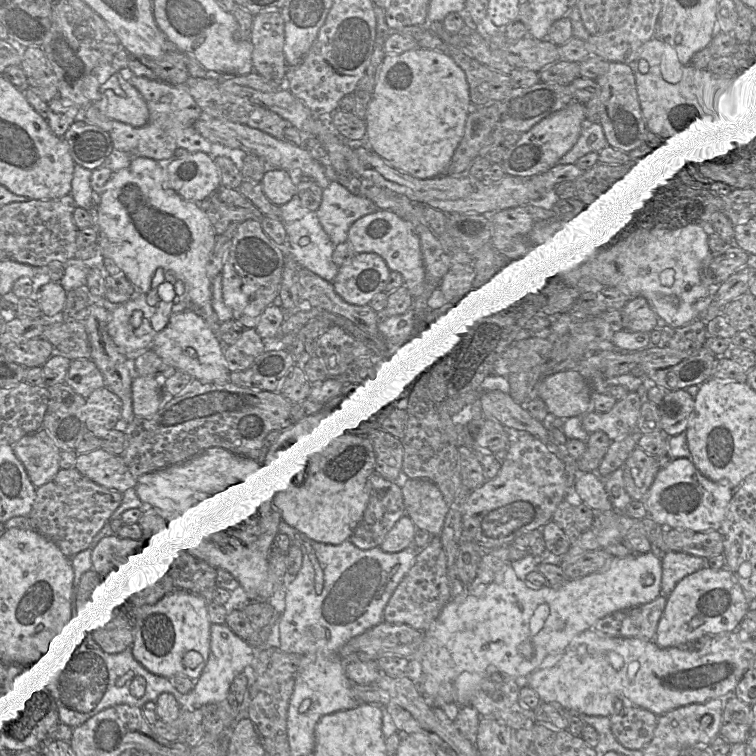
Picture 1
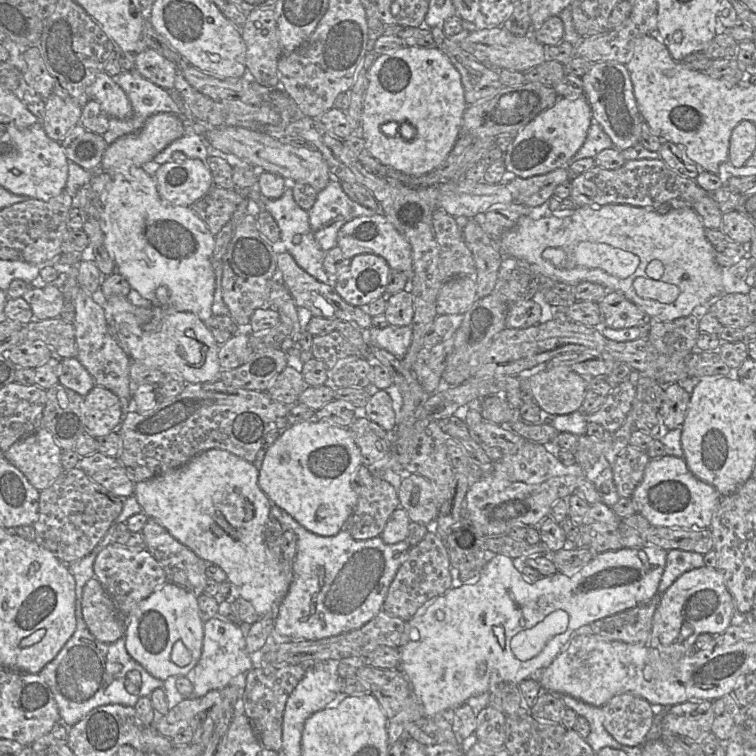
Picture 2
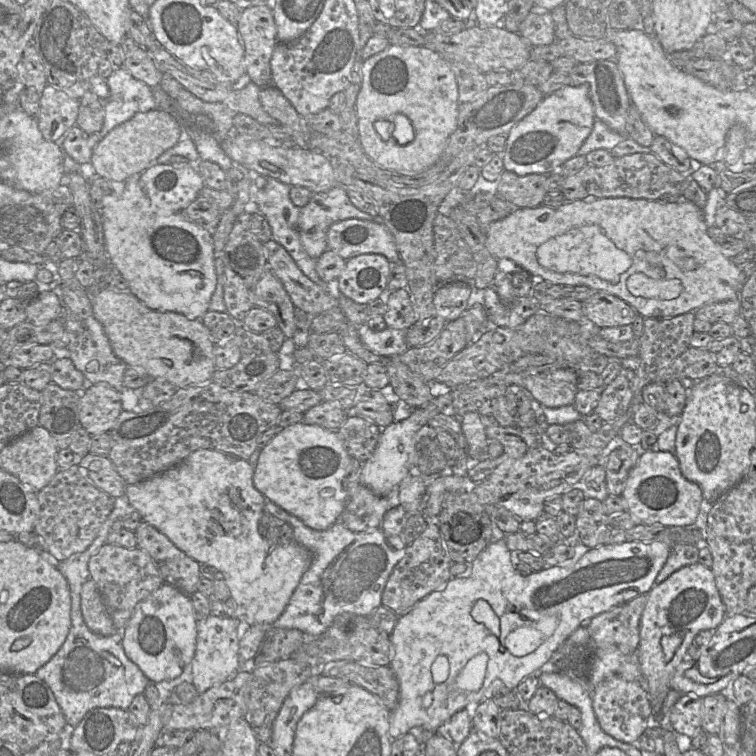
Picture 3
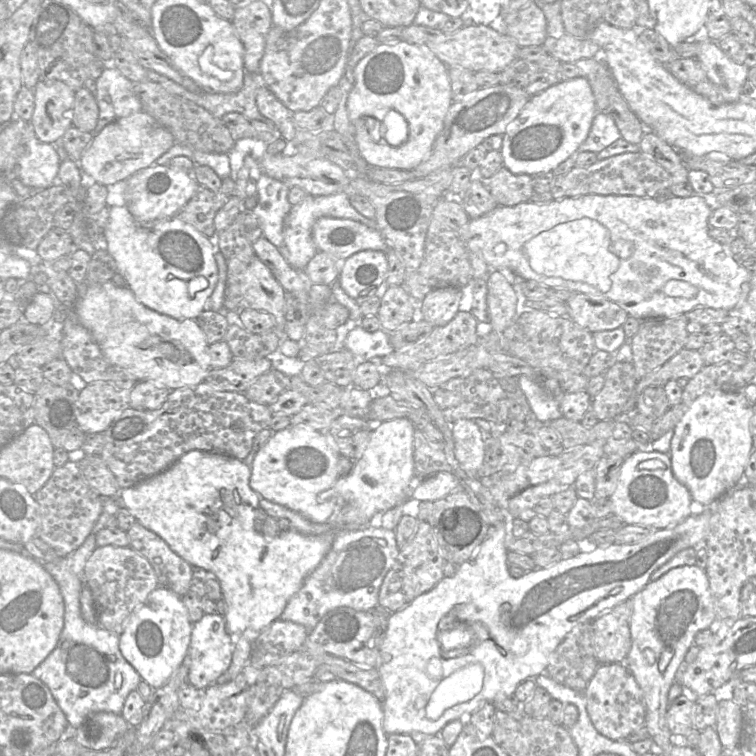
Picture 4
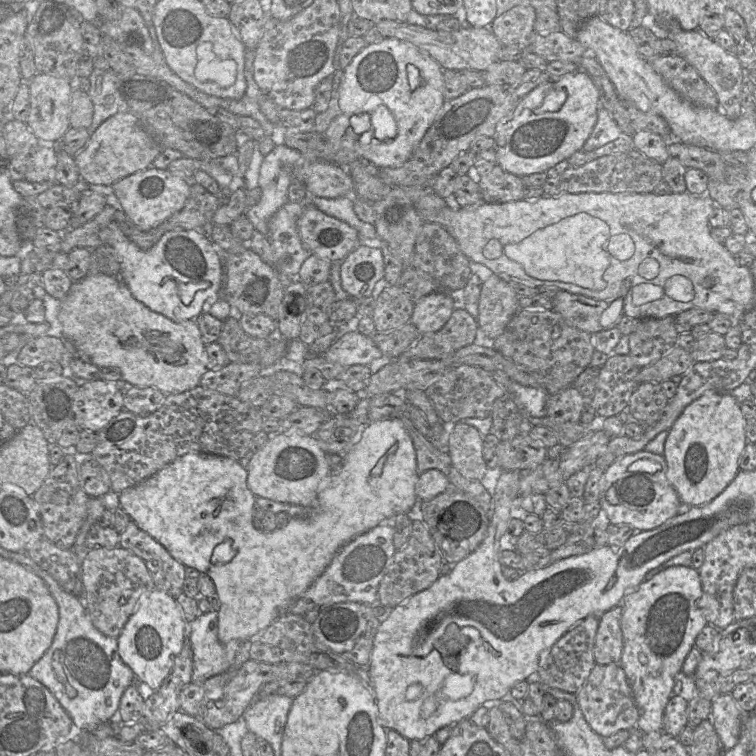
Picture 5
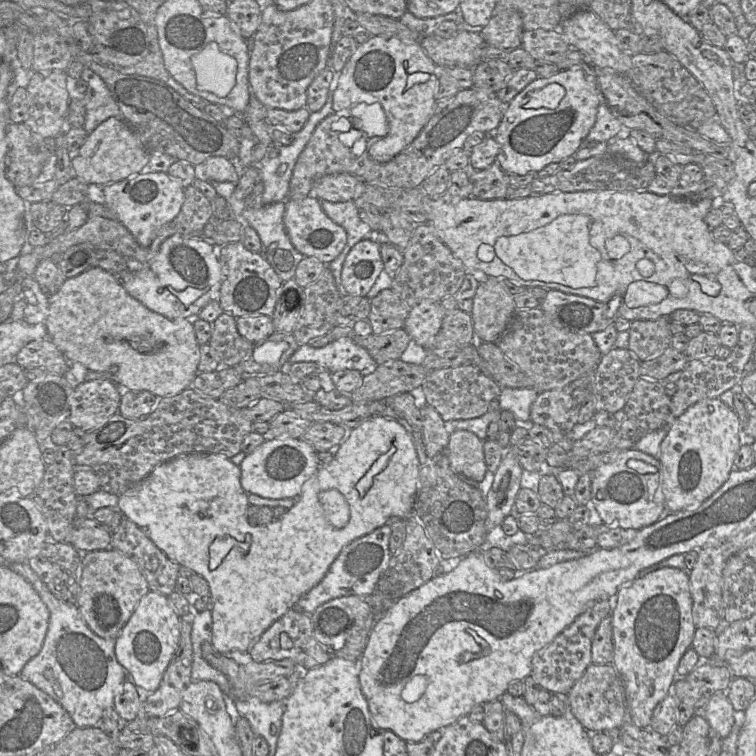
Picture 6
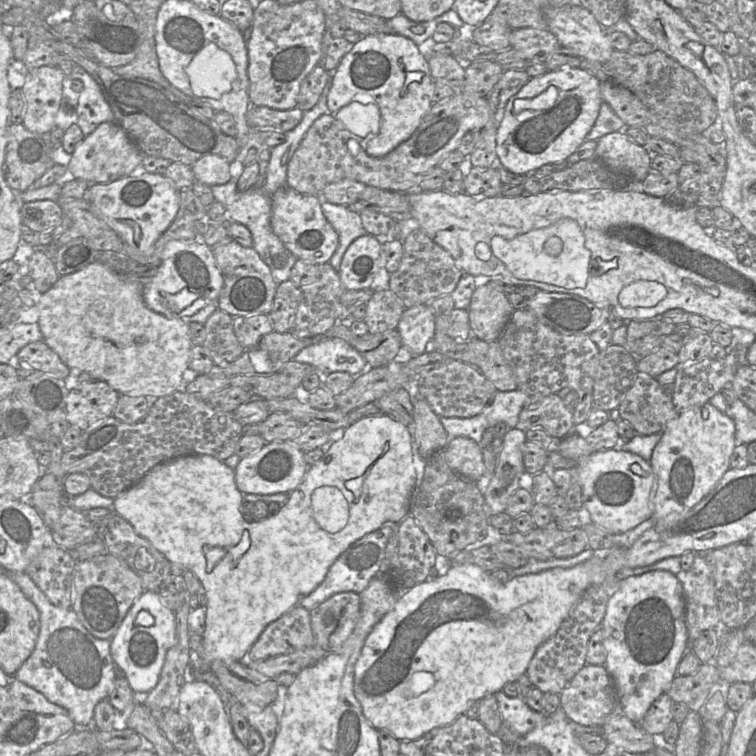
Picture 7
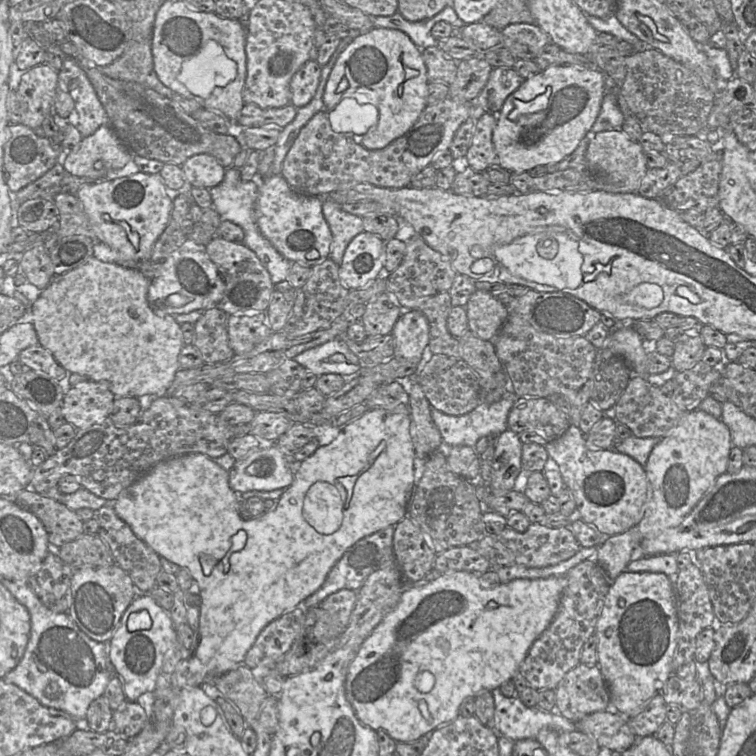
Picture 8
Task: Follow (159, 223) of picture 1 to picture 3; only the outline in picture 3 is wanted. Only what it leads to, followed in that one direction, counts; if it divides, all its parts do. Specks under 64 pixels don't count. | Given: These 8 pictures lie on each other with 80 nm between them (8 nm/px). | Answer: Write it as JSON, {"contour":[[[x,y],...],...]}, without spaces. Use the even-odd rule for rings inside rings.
{"contour":[[[132,175],[125,181],[121,196],[109,193],[103,197],[100,215],[107,256],[128,282],[130,292],[152,310],[176,312],[188,319],[201,320],[209,310],[217,284],[212,235],[182,213],[166,213],[153,206],[140,184],[139,175]]]}

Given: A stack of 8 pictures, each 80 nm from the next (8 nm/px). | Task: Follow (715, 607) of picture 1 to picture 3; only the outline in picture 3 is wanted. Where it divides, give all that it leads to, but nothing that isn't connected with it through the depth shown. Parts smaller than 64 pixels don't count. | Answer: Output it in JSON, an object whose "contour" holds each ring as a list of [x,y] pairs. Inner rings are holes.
{"contour":[[[700,563],[682,567],[660,584],[654,585],[647,593],[647,602],[640,620],[640,641],[636,657],[642,673],[642,680],[639,683],[650,697],[653,714],[659,714],[670,689],[670,680],[676,668],[687,656],[696,635],[702,630],[714,632],[726,616],[714,574],[711,568]],[[672,635],[680,636],[682,642],[671,661],[665,662],[661,639]]]}

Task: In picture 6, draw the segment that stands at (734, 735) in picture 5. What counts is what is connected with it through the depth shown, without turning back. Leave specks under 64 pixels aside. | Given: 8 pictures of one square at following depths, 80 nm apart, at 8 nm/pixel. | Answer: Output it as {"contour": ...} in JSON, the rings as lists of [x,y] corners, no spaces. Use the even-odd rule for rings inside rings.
{"contour":[[[726,692],[715,693],[702,710],[713,734],[720,739],[728,736],[734,723],[734,708],[729,702]]]}

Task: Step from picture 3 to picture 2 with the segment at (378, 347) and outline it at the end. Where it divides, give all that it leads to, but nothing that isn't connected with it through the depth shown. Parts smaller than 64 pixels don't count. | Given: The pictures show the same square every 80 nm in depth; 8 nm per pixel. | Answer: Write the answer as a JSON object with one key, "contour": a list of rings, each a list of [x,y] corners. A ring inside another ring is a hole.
{"contour":[[[387,326],[383,329],[371,327],[369,330],[360,330],[367,345],[376,345],[398,359],[403,359],[412,343],[411,326]]]}

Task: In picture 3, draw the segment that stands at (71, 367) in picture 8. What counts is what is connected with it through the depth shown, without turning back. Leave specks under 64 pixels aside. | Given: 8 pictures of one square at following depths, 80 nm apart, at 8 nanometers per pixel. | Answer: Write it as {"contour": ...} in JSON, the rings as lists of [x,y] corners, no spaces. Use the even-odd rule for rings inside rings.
{"contour":[[[104,288],[92,296],[92,307],[96,319],[102,324],[114,354],[122,359],[128,367],[144,370],[155,379],[165,379],[184,388],[199,385],[212,380],[216,370],[214,360],[215,343],[201,320],[188,319],[176,312],[159,312],[145,306],[130,290],[118,291]]]}

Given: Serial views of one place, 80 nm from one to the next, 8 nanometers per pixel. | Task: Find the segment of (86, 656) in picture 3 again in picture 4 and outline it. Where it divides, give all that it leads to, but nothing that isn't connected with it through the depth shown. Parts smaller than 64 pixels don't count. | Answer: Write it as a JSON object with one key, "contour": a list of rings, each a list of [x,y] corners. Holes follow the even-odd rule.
{"contour":[[[102,497],[103,509],[85,541],[65,557],[42,563],[57,582],[64,600],[64,626],[54,650],[31,672],[50,689],[68,723],[78,728],[94,712],[121,714],[128,694],[137,689],[142,680],[135,668],[123,657],[119,649],[120,635],[98,624],[90,624],[82,617],[80,594],[84,586],[84,567],[96,549],[96,534],[106,527],[110,516],[121,507],[118,497]]]}

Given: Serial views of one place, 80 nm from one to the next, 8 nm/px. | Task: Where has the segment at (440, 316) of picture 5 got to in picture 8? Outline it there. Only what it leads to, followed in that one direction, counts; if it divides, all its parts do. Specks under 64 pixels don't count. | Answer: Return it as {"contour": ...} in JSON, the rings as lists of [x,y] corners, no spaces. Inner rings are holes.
{"contour":[[[417,309],[405,310],[396,322],[392,336],[395,341],[392,358],[419,364],[429,353],[430,326],[426,316]]]}

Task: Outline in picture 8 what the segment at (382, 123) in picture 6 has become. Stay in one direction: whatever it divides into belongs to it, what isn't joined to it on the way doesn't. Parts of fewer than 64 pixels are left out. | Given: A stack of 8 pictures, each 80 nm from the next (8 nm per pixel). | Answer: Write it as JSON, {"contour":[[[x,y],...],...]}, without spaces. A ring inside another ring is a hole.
{"contour":[[[353,98],[341,100],[327,112],[331,128],[338,133],[365,134],[378,122],[378,110],[372,104],[359,104]]]}

